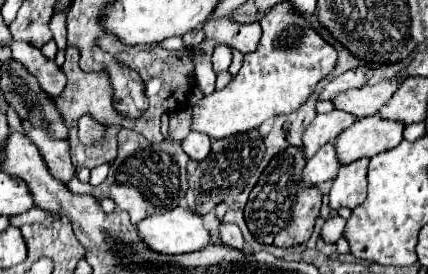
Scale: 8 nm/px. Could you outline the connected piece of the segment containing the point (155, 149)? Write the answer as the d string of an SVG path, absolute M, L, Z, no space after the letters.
M182 108L172 114L172 122L174 122L174 144L168 140L164 140L162 144L150 144L142 134L134 130L120 130L118 132L118 158L112 162L108 178L100 186L90 186L89 183L80 182L75 176L66 183L68 188L78 194L90 194L98 200L112 198L120 210L126 210L130 214L130 222L134 226L150 214L176 208L188 188L186 164L190 160L188 154L180 148Z

